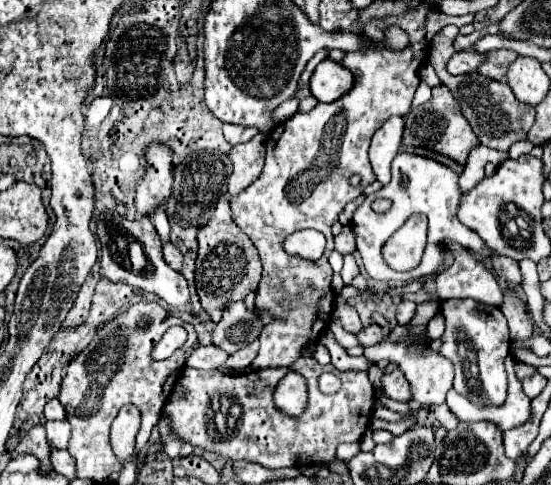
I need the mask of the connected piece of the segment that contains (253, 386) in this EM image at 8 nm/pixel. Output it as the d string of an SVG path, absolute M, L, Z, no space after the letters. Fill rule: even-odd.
M299 357L293 367L247 371L241 375L185 367L179 385L163 411L171 419L173 431L193 447L233 461L245 459L267 469L281 469L331 463L339 443L361 441L373 417L373 397L375 391L365 371L339 373L333 365L323 367L311 357ZM289 371L299 373L307 381L307 407L299 417L283 413L273 403L273 391ZM325 371L331 371L341 379L341 389L333 395L319 391L319 375Z

